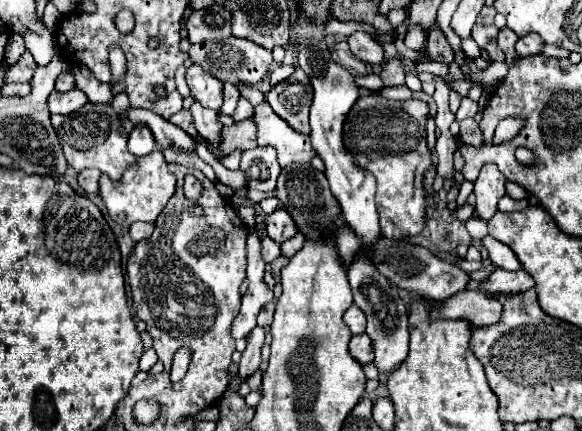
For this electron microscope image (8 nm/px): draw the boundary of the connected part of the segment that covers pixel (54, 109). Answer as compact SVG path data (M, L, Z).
M54 89L48 97L50 113L58 113L58 115L70 115L86 103L88 103L88 97L80 89L72 89L72 91L66 91L66 93L60 93L60 91Z

